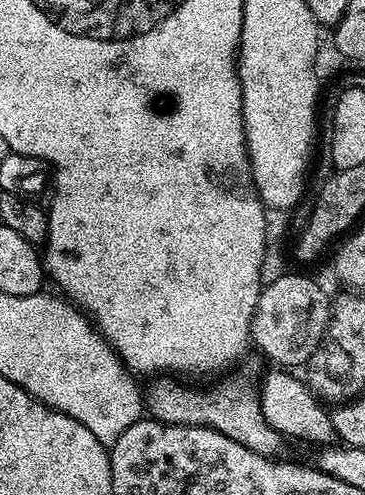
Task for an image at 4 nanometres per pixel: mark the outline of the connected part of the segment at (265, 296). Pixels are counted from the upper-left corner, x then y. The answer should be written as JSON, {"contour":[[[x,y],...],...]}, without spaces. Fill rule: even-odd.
{"contour":[[[285,272],[278,280],[267,283],[261,289],[252,317],[251,339],[253,341],[262,340],[262,352],[273,361],[273,365],[290,370],[297,369],[296,366],[303,367],[307,365],[310,356],[324,338],[328,329],[331,307],[331,296],[329,298],[327,292],[314,279],[302,274]]]}

